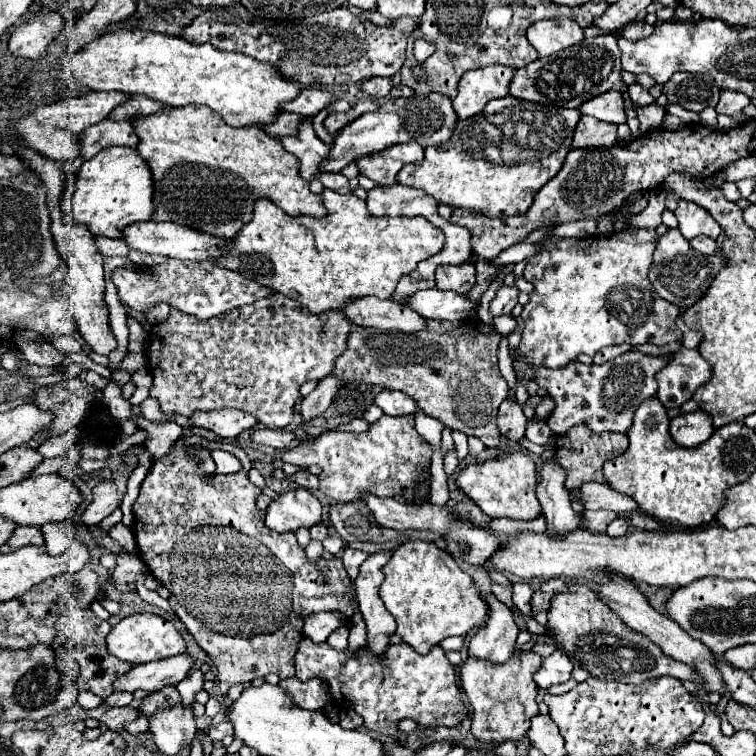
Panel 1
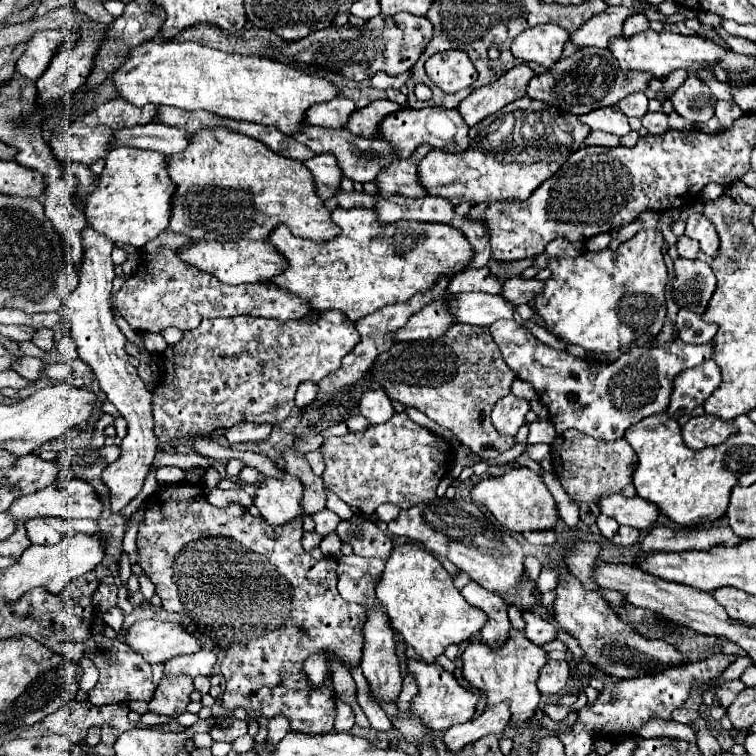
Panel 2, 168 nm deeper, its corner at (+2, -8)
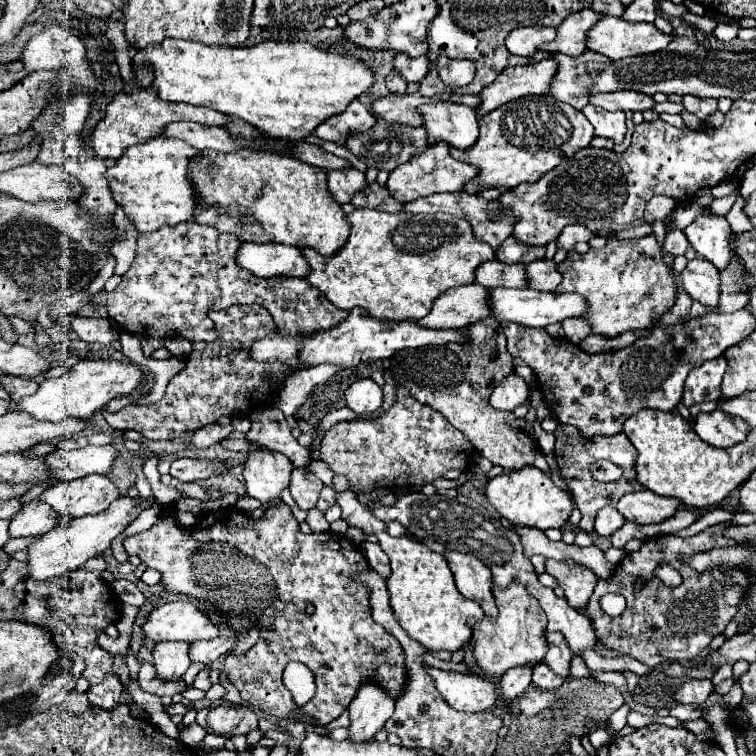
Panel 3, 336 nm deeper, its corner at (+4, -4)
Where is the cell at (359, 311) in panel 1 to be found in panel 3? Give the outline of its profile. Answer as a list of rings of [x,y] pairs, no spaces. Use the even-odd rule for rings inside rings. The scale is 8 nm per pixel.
[[[465,285],[447,291],[435,299],[431,315],[419,321],[419,325],[429,329],[463,329],[471,323],[491,317],[487,311],[487,291],[483,285]]]

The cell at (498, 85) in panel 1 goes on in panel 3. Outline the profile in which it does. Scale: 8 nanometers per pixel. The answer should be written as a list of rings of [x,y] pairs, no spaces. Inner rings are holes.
[[[547,57],[535,65],[507,67],[501,75],[481,91],[481,105],[477,115],[487,115],[489,111],[501,107],[507,101],[527,97],[527,95],[547,95],[551,79],[555,77],[555,59]]]

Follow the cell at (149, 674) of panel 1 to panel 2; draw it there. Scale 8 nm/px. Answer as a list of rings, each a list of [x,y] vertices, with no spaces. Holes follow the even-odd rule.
[[[201,649],[199,653],[183,655],[183,657],[177,657],[177,659],[171,659],[169,663],[165,663],[163,675],[167,675],[167,677],[177,677],[181,673],[191,675],[191,677],[211,675],[211,669],[213,669],[215,661],[217,661],[217,657],[215,657],[213,651]]]

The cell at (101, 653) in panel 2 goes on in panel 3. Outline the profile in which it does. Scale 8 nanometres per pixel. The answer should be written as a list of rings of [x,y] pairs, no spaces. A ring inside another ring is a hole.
[[[143,663],[141,665],[141,671],[139,671],[139,685],[143,691],[147,693],[155,693],[159,697],[167,695],[167,697],[173,697],[175,693],[183,693],[185,689],[189,689],[189,685],[179,679],[179,683],[163,683],[163,679],[159,679],[155,675],[155,667],[149,665],[149,663]]]

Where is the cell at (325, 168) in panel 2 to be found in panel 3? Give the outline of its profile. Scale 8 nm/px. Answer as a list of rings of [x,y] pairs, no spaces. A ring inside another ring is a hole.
[[[343,169],[343,171],[327,171],[329,177],[329,191],[339,203],[349,203],[351,195],[363,191],[367,185],[365,173],[357,169]]]

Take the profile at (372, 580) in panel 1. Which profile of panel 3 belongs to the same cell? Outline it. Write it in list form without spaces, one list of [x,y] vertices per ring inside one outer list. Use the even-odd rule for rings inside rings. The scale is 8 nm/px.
[[[367,681],[359,687],[359,695],[349,705],[349,741],[367,743],[377,735],[385,721],[393,715],[395,701],[383,687]]]

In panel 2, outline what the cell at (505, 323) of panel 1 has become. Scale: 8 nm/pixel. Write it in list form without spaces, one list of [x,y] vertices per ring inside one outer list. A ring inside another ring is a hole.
[[[513,319],[495,321],[489,331],[517,379],[535,387],[541,403],[549,409],[549,421],[555,425],[557,433],[573,427],[601,441],[617,441],[633,423],[653,413],[663,413],[669,405],[673,377],[711,359],[713,351],[711,345],[671,341],[665,347],[635,347],[621,359],[603,365],[597,361],[575,359],[565,351],[541,343],[529,329]]]

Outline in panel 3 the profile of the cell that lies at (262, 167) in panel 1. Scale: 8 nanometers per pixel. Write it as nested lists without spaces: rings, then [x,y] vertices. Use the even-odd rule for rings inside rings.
[[[205,149],[199,159],[191,161],[191,179],[195,181],[195,191],[199,191],[201,195],[201,203],[205,203],[205,207],[195,209],[195,223],[205,223],[217,227],[219,231],[231,231],[243,241],[309,247],[329,257],[335,255],[341,249],[341,243],[349,237],[351,225],[347,221],[347,215],[327,191],[327,173],[295,157],[253,149],[239,149],[237,153],[219,153]]]

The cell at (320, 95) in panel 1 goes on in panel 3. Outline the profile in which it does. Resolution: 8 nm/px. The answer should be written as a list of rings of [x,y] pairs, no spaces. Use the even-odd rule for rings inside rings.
[[[357,99],[339,115],[327,119],[315,129],[315,135],[323,141],[333,141],[339,147],[345,145],[351,133],[365,133],[375,125],[375,115]]]

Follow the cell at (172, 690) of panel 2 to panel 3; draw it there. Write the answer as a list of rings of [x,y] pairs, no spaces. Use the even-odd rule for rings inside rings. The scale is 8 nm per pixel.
[[[155,643],[153,663],[157,675],[167,681],[177,681],[191,665],[189,643]]]

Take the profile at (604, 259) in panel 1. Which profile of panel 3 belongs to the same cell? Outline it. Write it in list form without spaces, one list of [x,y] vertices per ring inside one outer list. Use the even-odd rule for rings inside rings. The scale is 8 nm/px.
[[[655,235],[641,239],[607,239],[605,249],[589,249],[585,255],[575,251],[559,265],[563,281],[557,291],[575,291],[589,303],[585,319],[591,321],[595,335],[617,337],[623,331],[649,329],[675,305],[675,283],[671,269],[663,263]]]

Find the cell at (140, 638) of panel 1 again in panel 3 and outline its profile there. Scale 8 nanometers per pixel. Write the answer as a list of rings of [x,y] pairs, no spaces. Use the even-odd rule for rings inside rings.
[[[173,601],[159,605],[143,625],[151,641],[199,641],[215,639],[219,627],[211,623],[205,611],[195,601]]]

